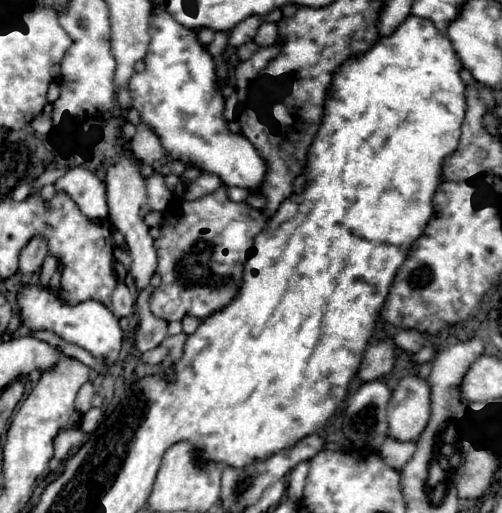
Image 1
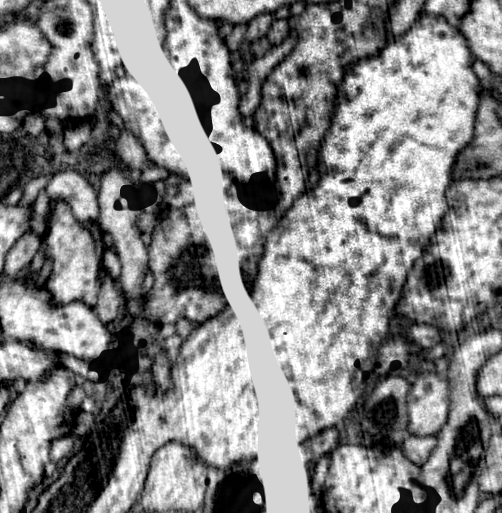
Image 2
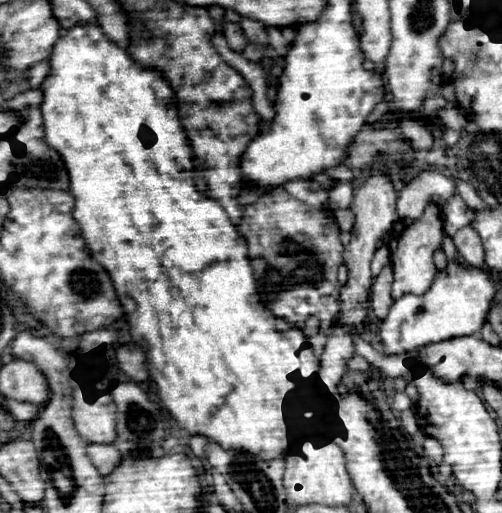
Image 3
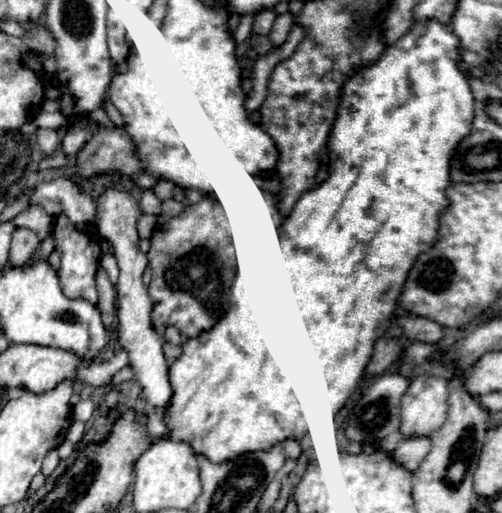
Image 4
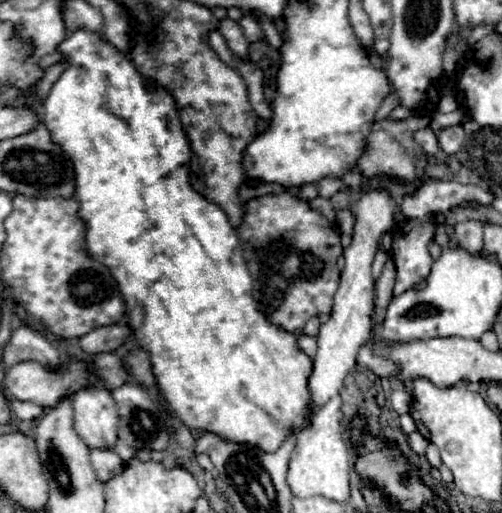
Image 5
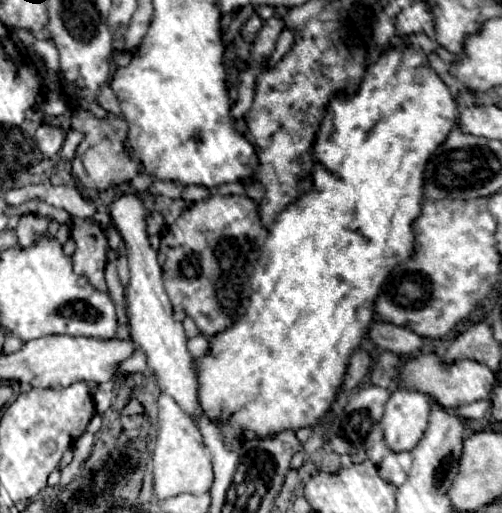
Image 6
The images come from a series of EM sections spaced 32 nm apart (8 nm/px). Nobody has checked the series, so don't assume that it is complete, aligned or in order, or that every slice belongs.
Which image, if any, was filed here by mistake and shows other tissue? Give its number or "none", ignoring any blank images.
none

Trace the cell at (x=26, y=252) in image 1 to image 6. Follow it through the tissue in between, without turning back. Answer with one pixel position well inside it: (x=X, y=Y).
(x=30, y=229)

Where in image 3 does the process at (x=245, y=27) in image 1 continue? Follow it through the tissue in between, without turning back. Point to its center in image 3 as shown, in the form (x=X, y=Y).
(x=255, y=31)

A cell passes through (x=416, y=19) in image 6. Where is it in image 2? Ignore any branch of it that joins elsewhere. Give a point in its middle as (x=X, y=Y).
(x=453, y=2)

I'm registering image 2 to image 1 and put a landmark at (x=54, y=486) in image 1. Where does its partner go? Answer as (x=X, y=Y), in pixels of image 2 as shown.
(x=49, y=488)

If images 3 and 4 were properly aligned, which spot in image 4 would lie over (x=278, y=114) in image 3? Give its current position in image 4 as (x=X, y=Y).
(x=239, y=106)

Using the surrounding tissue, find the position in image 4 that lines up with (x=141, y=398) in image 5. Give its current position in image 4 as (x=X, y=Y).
(x=376, y=390)

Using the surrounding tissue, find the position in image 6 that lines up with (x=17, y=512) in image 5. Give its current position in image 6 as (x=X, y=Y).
(x=484, y=512)

